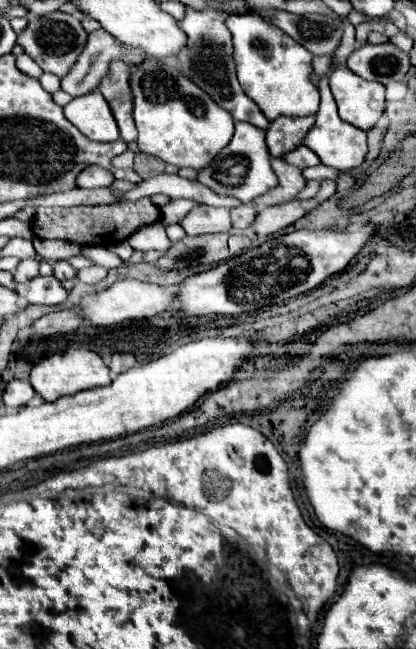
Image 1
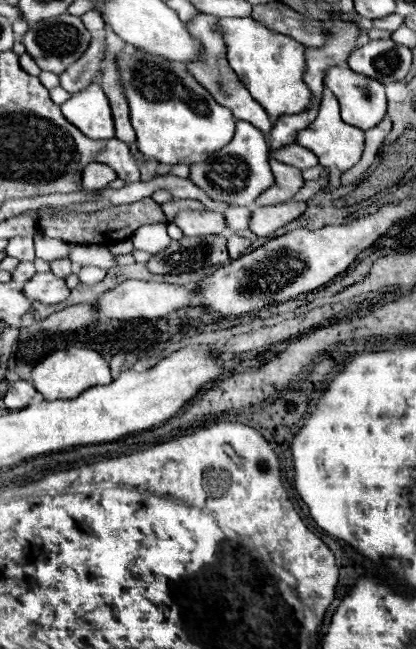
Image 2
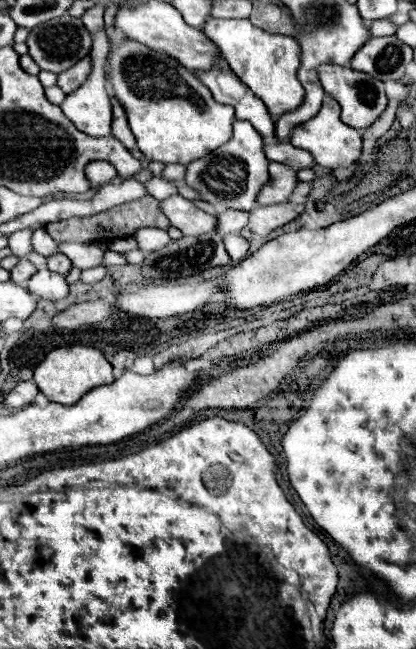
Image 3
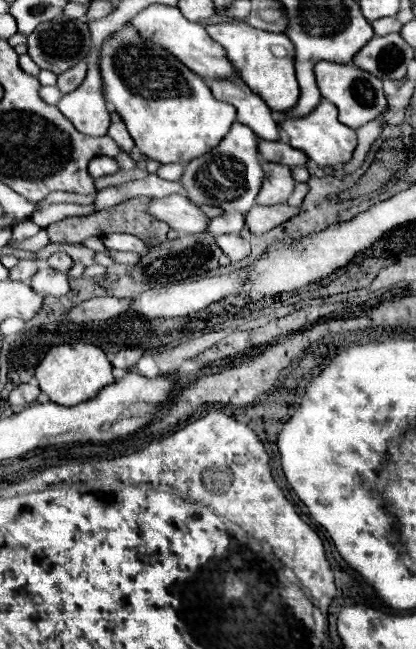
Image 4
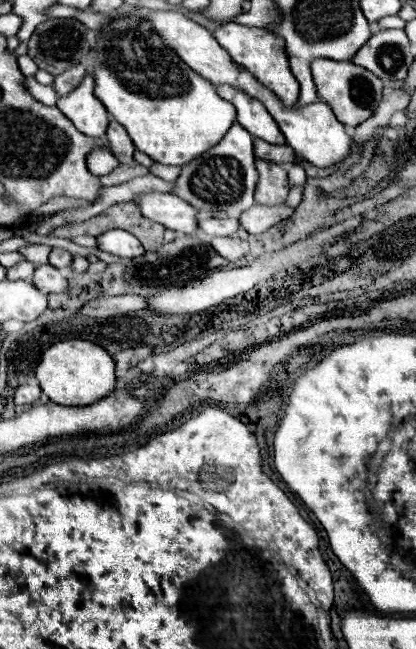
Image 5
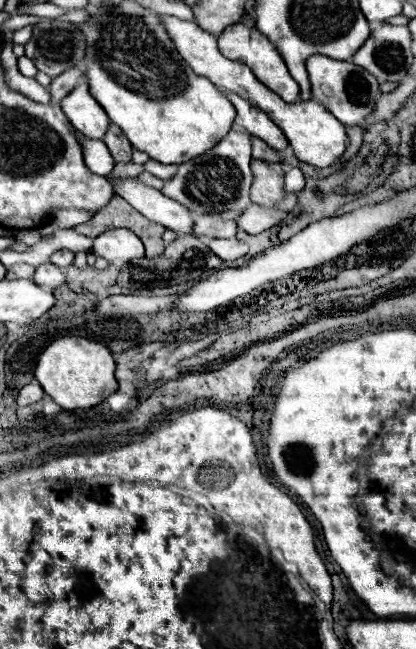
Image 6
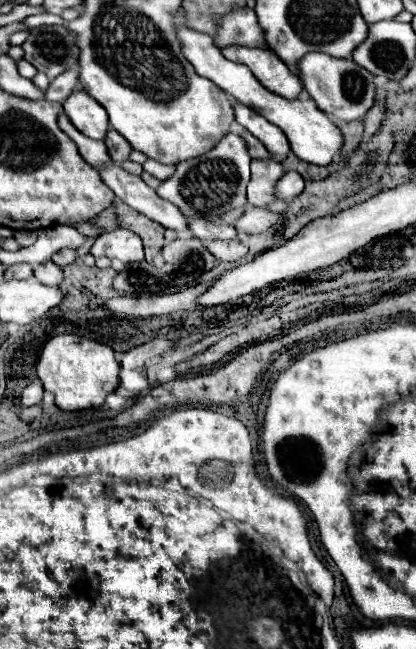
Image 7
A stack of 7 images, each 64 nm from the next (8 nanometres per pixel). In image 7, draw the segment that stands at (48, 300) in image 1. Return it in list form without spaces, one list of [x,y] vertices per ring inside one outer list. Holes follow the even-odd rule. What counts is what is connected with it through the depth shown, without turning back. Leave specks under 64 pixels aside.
[[[44,262],[40,266],[34,266],[34,278],[46,286],[58,286],[62,282],[62,270],[60,266],[52,262]]]

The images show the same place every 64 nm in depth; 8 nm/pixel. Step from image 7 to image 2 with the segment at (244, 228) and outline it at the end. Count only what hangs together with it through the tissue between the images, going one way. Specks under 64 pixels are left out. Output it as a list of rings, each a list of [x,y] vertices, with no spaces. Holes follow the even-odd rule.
[[[288,202],[270,208],[254,208],[248,226],[256,236],[268,236],[278,228],[300,218],[304,210],[306,210],[306,202]]]

